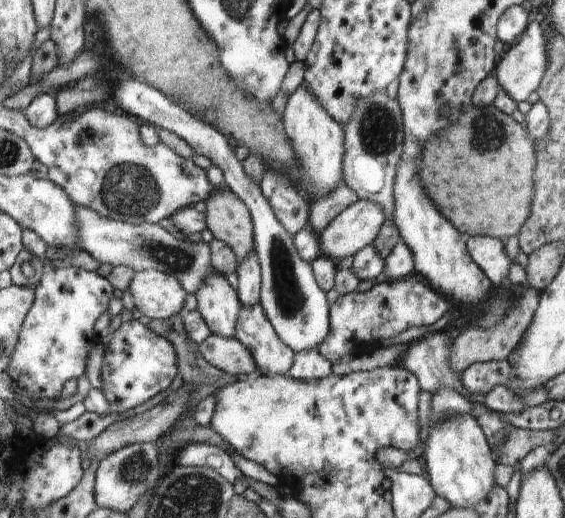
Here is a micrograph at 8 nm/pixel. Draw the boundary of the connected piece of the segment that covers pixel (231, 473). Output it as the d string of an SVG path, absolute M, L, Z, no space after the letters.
M188 444L185 447L182 447L175 455L174 465L209 467L210 469L217 471L223 478L226 478L232 485L236 479L245 477L238 467L236 467L236 464L233 462L228 451L224 448L208 444Z

